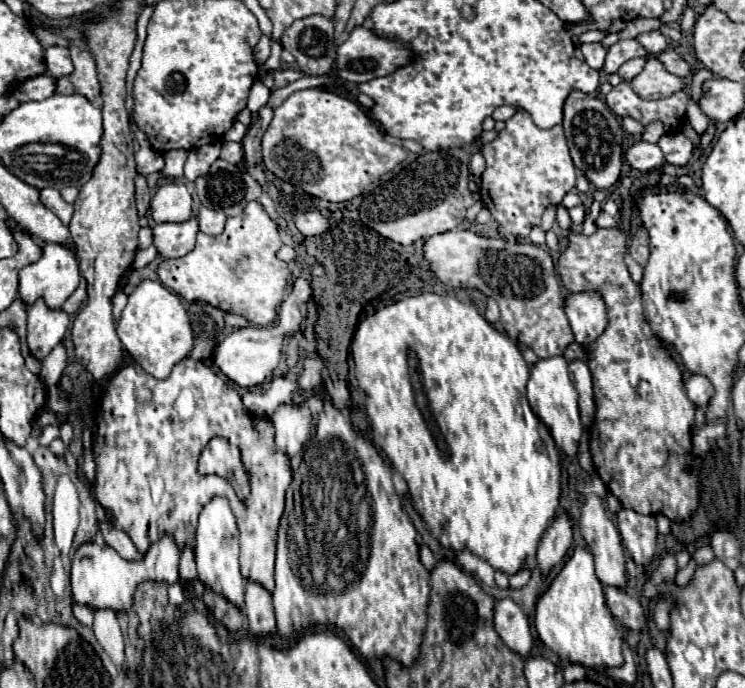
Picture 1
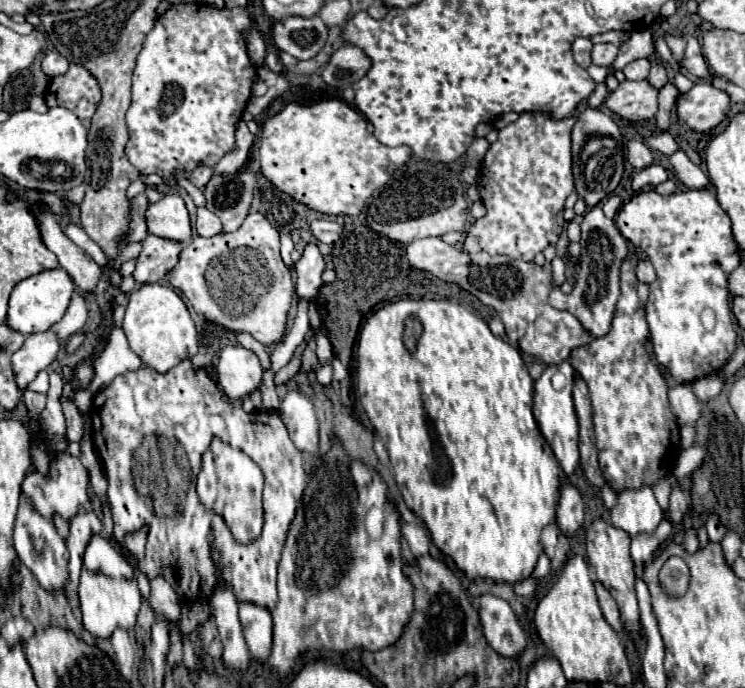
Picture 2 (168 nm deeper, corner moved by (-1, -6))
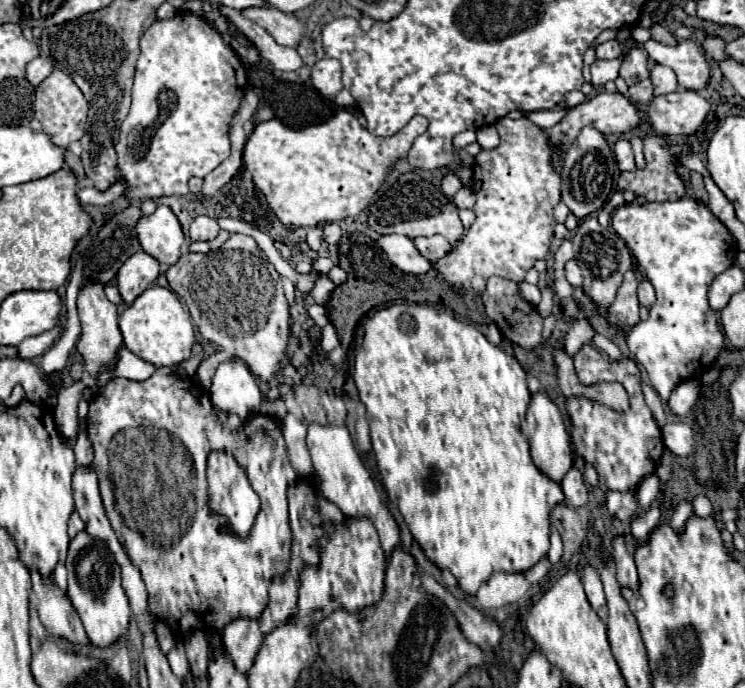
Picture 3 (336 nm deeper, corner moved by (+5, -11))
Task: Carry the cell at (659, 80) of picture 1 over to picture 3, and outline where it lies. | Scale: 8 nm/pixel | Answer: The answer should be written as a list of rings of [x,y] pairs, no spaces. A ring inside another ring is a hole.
[[[601,92],[593,100],[577,104],[559,124],[555,124],[553,128],[549,128],[545,132],[553,144],[569,146],[569,144],[573,144],[573,140],[577,138],[577,134],[583,126],[593,126],[603,134],[625,134],[625,132],[631,132],[633,128],[637,128],[641,124],[643,124],[643,112],[639,110],[637,102],[633,102],[631,98],[627,98],[625,94],[619,94],[619,92],[613,92],[613,94]]]

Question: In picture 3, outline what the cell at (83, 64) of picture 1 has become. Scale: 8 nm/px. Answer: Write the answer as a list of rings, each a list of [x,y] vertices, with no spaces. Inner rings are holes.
[[[55,70],[51,76],[47,76],[47,80],[43,80],[35,88],[35,104],[33,104],[35,118],[41,122],[43,132],[47,132],[51,136],[51,140],[55,140],[55,144],[59,144],[63,148],[67,148],[71,142],[83,138],[85,126],[87,126],[87,110],[89,110],[89,104],[87,104],[83,92],[77,88],[77,84],[71,80],[71,76],[61,70]]]

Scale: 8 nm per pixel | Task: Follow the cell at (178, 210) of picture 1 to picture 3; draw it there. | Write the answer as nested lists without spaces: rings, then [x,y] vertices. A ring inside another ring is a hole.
[[[159,206],[153,214],[141,216],[137,222],[137,238],[141,248],[163,264],[175,264],[183,248],[183,230],[169,206]]]

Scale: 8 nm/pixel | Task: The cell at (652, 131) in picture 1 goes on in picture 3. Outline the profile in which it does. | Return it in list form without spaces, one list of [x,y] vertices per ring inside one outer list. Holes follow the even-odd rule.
[[[653,64],[653,68],[651,68],[651,82],[653,82],[653,88],[655,88],[655,94],[653,94],[655,98],[679,90],[675,72],[671,68],[667,68],[667,66],[661,66],[661,64]]]

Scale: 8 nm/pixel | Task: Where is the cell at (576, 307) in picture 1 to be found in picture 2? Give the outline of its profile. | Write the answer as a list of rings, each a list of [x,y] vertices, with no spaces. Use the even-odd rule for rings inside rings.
[[[595,205],[593,209],[587,211],[587,215],[581,221],[579,245],[581,245],[581,273],[577,277],[577,285],[569,295],[561,293],[559,287],[553,287],[549,293],[549,303],[555,309],[567,309],[569,313],[573,313],[593,337],[603,337],[611,327],[615,303],[621,295],[619,271],[621,271],[623,259],[629,253],[627,239],[621,235],[615,223],[603,215],[601,205]]]

